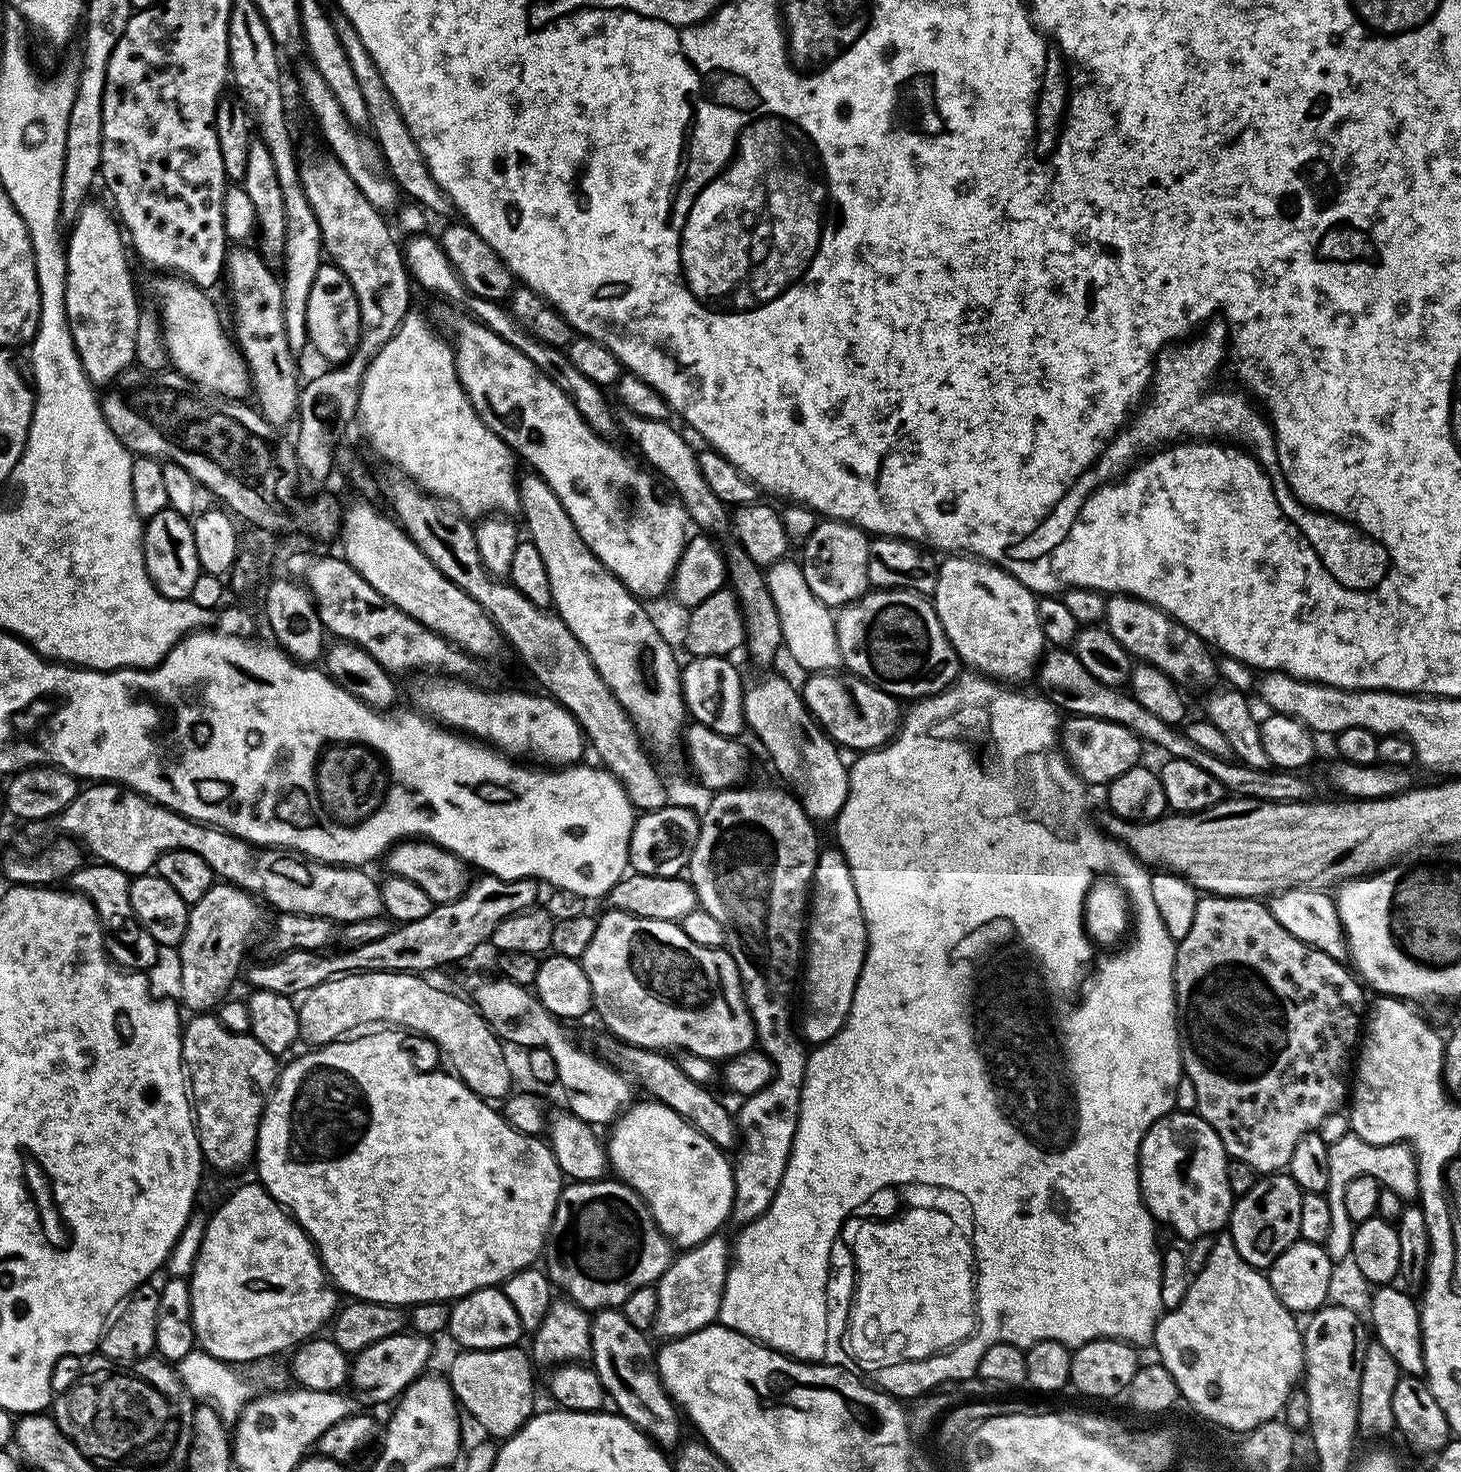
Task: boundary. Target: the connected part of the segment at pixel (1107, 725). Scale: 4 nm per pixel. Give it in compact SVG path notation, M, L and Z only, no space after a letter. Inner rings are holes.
M1075 716L1065 719L1060 730L1060 747L1068 763L1076 771L1076 775L1084 781L1085 785L1111 784L1118 774L1126 774L1126 770L1137 767L1141 763L1140 746L1142 740L1126 725L1098 717Z

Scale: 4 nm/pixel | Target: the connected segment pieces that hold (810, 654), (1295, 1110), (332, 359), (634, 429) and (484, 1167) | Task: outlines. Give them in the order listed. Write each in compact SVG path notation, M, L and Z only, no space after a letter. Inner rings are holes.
M785 558L778 561L777 564L771 564L766 569L766 579L770 598L778 610L778 618L781 625L796 624L796 632L785 631L782 636L782 644L792 655L792 660L800 668L805 668L805 673L830 672L841 667L842 661L840 651L838 650L838 638L836 637L836 626L834 623L833 609L826 607L821 600L814 598L810 586L806 586L806 578L802 574L799 563L795 559Z
M1201 895L1198 910L1194 910L1194 922L1190 931L1187 932L1186 938L1177 943L1172 977L1176 987L1176 1019L1180 1030L1180 1063L1183 1075L1190 1082L1194 1082L1196 1112L1216 1131L1224 1151L1231 1159L1254 1166L1258 1174L1287 1169L1290 1154L1294 1154L1294 1145L1298 1143L1298 1138L1302 1138L1302 1134L1307 1132L1317 1131L1321 1127L1319 1124L1327 1116L1334 1115L1340 1107L1343 1109L1349 1099L1350 1073L1354 1068L1354 1053L1362 1036L1362 1017L1366 1012L1366 1000L1364 1004L1365 989L1361 981L1344 967L1341 961L1322 954L1322 950L1306 942L1298 942L1294 934L1282 930L1282 926L1274 922L1274 914L1270 914L1267 903L1246 896Z
M331 262L321 263L318 274L314 274L314 286L310 286L310 302L306 310L306 326L308 327L309 345L329 365L343 364L349 360L358 346L360 337L360 311L358 298L354 294L354 286L350 286L350 278L342 274L342 270Z
M621 411L618 416L618 424L622 432L624 428L625 434L640 447L641 454L649 460L647 463L651 465L657 473L660 471L661 474L676 487L677 493L675 492L675 495L688 512L689 521L691 521L695 527L697 524L697 526L700 527L697 529L704 534L716 534L712 532L720 532L723 528L725 531L728 520L726 505L718 498L718 494L714 494L714 490L710 490L710 486L700 470L700 463L696 458L697 449L695 447L691 448L691 446L671 428L671 423L669 423L668 420L642 418L632 412Z
M368 1030L363 1034L353 1035L351 1038L341 1038L332 1044L321 1044L313 1047L311 1050L304 1050L297 1060L292 1060L288 1065L281 1067L278 1072L278 1079L275 1088L272 1089L272 1095L268 1097L264 1105L264 1113L260 1119L260 1129L258 1130L258 1138L256 1139L256 1155L254 1157L254 1169L258 1175L259 1183L264 1185L266 1191L291 1212L292 1217L304 1228L304 1233L312 1239L312 1244L316 1247L316 1252L320 1255L320 1261L325 1272L328 1273L328 1279L341 1293L344 1292L348 1298L352 1300L369 1300L370 1302L382 1302L383 1304L398 1304L401 1306L415 1306L417 1304L425 1304L431 1300L443 1300L445 1302L455 1302L461 1296L468 1296L474 1290L479 1288L495 1288L503 1285L514 1274L518 1274L518 1270L526 1270L533 1267L537 1263L536 1260L541 1259L542 1253L545 1251L548 1242L548 1232L552 1229L552 1219L554 1218L554 1210L558 1206L558 1198L562 1187L562 1173L558 1162L554 1158L551 1147L540 1136L527 1136L518 1130L514 1130L514 1126L510 1126L508 1121L504 1119L499 1111L496 1112L491 1103L483 1100L478 1094L474 1094L474 1090L470 1090L464 1084L463 1080L455 1074L447 1076L444 1072L423 1072L416 1065L416 1060L412 1057L410 1049L404 1045L404 1040L400 1036L401 1033L396 1030Z

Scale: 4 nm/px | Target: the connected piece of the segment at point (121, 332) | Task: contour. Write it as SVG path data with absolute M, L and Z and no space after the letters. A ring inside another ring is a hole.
M107 203L85 204L78 218L71 225L72 233L66 236L66 318L70 322L70 334L78 350L78 358L86 370L93 385L108 386L116 377L129 371L136 358L136 331L142 307L136 301L136 284L132 281L132 268L128 265L128 256L124 253L126 240L121 225Z

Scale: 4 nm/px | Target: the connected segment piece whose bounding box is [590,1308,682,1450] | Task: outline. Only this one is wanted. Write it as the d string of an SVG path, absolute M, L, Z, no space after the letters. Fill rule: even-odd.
M602 1308L599 1312L592 1316L592 1354L590 1357L590 1364L593 1369L595 1369L598 1378L601 1380L601 1386L604 1387L605 1397L610 1401L611 1407L615 1409L617 1413L621 1416L625 1416L629 1422L634 1425L637 1430L642 1434L646 1434L648 1439L656 1445L657 1448L661 1450L671 1450L679 1449L682 1443L682 1437L680 1437L680 1420L682 1424L682 1413L675 1404L672 1403L672 1397L669 1396L668 1391L664 1389L664 1383L660 1381L660 1375L656 1372L656 1352L654 1351L654 1344L647 1340L645 1329L634 1326L625 1318L623 1311L620 1308Z

